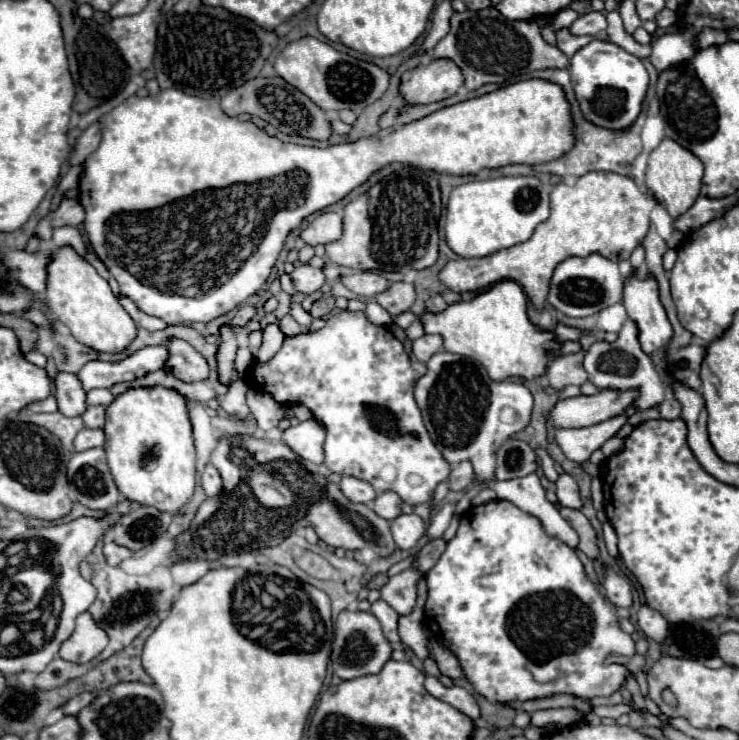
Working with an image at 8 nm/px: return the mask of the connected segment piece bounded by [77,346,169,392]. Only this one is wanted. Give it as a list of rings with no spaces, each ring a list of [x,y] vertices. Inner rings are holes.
[[[145,346],[143,350],[137,350],[117,362],[91,360],[79,370],[77,378],[87,392],[93,388],[111,388],[163,368],[167,356],[169,354],[165,346]]]

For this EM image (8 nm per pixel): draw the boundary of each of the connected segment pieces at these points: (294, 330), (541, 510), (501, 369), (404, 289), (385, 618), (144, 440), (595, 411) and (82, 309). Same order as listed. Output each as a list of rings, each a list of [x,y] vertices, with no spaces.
[[[285,314],[285,316],[279,320],[279,328],[283,330],[283,334],[285,334],[285,336],[295,336],[295,334],[299,334],[299,332],[301,332],[299,324],[293,320],[293,316],[291,316],[291,314]]]
[[[529,474],[523,478],[513,478],[507,482],[491,482],[497,498],[507,500],[521,508],[527,514],[537,516],[543,522],[547,534],[559,538],[571,548],[577,548],[577,534],[575,530],[561,518],[557,508],[545,498],[545,490],[539,484],[537,474]]]
[[[501,280],[493,286],[489,286],[487,290],[479,292],[475,298],[471,298],[469,302],[455,302],[449,304],[443,312],[423,312],[419,316],[425,334],[439,334],[443,336],[443,348],[447,352],[453,354],[463,354],[471,360],[477,360],[479,364],[485,366],[487,376],[495,382],[507,380],[507,378],[523,378],[523,380],[537,380],[541,376],[545,376],[547,366],[561,356],[561,346],[563,342],[557,340],[557,334],[553,330],[541,330],[539,326],[535,326],[529,316],[527,316],[527,296],[523,292],[523,288],[513,282],[513,280]]]
[[[393,282],[383,294],[377,294],[375,300],[391,314],[397,316],[411,308],[415,302],[415,288],[409,282]]]
[[[383,600],[373,602],[373,604],[371,604],[371,612],[373,612],[373,614],[377,616],[377,620],[381,622],[381,628],[383,628],[385,638],[387,638],[391,644],[399,642],[399,634],[397,634],[397,618],[399,618],[399,614],[397,614],[389,604],[385,604]]]
[[[137,386],[115,396],[115,400],[105,408],[105,452],[111,474],[117,488],[131,502],[145,506],[155,506],[159,510],[175,514],[193,496],[195,488],[195,446],[191,436],[191,422],[187,414],[185,398],[165,386]]]
[[[603,390],[595,396],[577,396],[577,398],[565,398],[559,400],[549,414],[549,422],[555,428],[581,428],[591,426],[603,420],[609,420],[613,416],[623,414],[625,408],[631,406],[637,392],[611,392]]]
[[[63,246],[53,252],[55,258],[51,258],[51,266],[47,266],[47,290],[45,290],[45,302],[55,312],[55,316],[69,328],[75,340],[81,344],[97,350],[97,352],[121,352],[129,346],[129,342],[137,334],[137,324],[133,318],[125,312],[125,308],[119,304],[117,296],[111,292],[111,286],[105,278],[101,278],[95,268],[87,262],[85,256],[77,254],[71,246]]]

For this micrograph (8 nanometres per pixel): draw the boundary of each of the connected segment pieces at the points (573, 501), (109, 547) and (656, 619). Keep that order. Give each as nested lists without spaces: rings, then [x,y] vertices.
[[[561,474],[555,482],[555,492],[559,498],[561,506],[569,506],[569,508],[581,508],[581,500],[579,500],[579,488],[577,482],[569,476],[569,474]]]
[[[105,540],[105,544],[103,544],[103,554],[105,554],[105,560],[107,560],[111,566],[117,566],[121,560],[129,558],[133,552],[127,550],[125,546],[119,546],[119,544],[113,542],[113,540]]]
[[[641,604],[639,608],[639,630],[655,642],[663,642],[669,634],[669,622],[653,608]]]

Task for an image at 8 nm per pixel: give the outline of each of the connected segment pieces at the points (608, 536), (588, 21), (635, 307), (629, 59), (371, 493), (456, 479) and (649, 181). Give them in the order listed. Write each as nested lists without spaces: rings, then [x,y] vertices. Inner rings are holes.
[[[609,521],[603,523],[602,535],[608,553],[612,556],[612,558],[618,559],[619,558],[618,547],[617,547],[618,539],[616,532],[611,526]]]
[[[589,12],[589,14],[581,14],[573,24],[571,24],[571,34],[589,34],[589,36],[599,36],[607,30],[607,20],[605,14],[601,12]]]
[[[637,274],[625,280],[623,304],[631,320],[639,326],[639,340],[647,354],[665,348],[673,328],[659,302],[657,282],[653,278],[639,278]]]
[[[593,38],[587,46],[575,52],[569,62],[569,74],[587,120],[611,130],[619,130],[631,126],[641,112],[641,102],[649,86],[649,76],[641,60],[625,52],[621,46]]]
[[[343,476],[341,478],[341,490],[343,494],[351,500],[351,502],[359,502],[359,504],[371,504],[373,498],[377,496],[373,486],[369,482],[363,482],[355,476]]]
[[[461,462],[451,468],[451,478],[449,478],[449,490],[461,492],[473,482],[473,466],[469,462]]]
[[[665,138],[649,154],[647,172],[645,172],[645,186],[653,192],[655,198],[659,198],[665,204],[671,218],[677,218],[691,208],[691,204],[699,196],[701,178],[703,178],[703,164],[699,162],[699,158],[695,158],[695,154],[691,154],[689,150],[683,150],[683,146],[679,146],[671,138]]]

